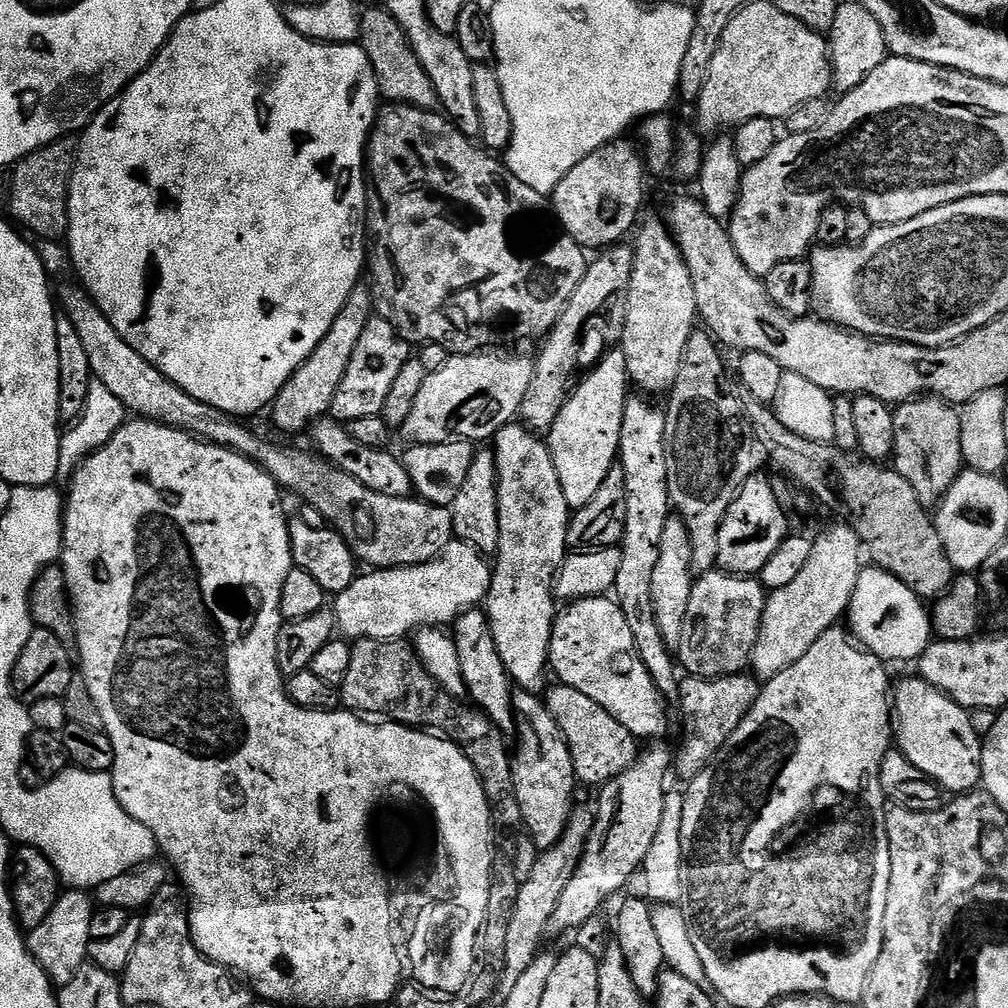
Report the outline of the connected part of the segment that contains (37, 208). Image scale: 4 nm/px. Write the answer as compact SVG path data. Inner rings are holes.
M65 134L34 150L11 169L7 211L12 211L11 219L21 229L29 228L40 242L60 242L68 235L68 183L72 180L72 165L78 151L77 141L72 139L71 135Z

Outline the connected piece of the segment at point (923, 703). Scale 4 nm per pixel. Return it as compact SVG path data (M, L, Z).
M912 674L909 680L895 685L894 695L891 697L892 705L892 731L894 744L903 754L905 761L917 768L921 777L934 780L941 789L948 794L967 794L981 783L980 750L982 740L971 726L970 715L952 700L946 698L936 688L930 687L919 675Z

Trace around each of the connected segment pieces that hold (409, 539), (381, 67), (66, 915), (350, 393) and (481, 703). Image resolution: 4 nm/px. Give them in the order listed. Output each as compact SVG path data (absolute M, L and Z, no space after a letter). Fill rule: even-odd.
M79 287L76 288L64 288L58 292L59 307L62 309L63 315L67 316L68 321L74 326L82 346L86 348L86 362L90 364L93 381L104 386L122 404L125 413L141 420L152 420L156 424L164 424L168 428L188 432L197 440L204 440L207 444L217 444L220 448L228 448L229 451L236 452L237 455L244 456L249 461L255 461L264 472L273 477L281 489L288 491L289 488L294 495L301 496L308 504L313 504L329 520L325 521L340 533L357 561L361 565L368 564L364 566L369 569L408 568L412 564L425 564L427 560L436 559L448 547L454 533L452 531L452 513L447 507L430 504L419 498L386 498L382 494L374 494L374 490L366 490L366 486L362 486L362 482L354 482L354 478L342 474L319 455L307 456L304 452L290 452L286 448L275 448L274 445L259 440L254 433L247 432L238 425L241 423L235 419L225 416L216 408L211 408L209 404L198 402L192 396L181 392L176 384L171 384L157 368L147 364L122 339L114 330L107 316L97 312L96 305L88 297L88 293Z
M379 6L365 11L360 18L360 39L366 58L376 76L376 87L385 101L394 104L409 104L411 108L426 108L429 110L437 107L436 91L418 58L412 52L404 31L398 22L388 12Z
M68 890L65 896L57 895L52 902L52 908L38 922L36 928L27 933L26 943L28 950L40 968L53 985L63 986L69 984L85 967L88 960L88 931L90 918L94 911L94 900L87 891Z
M373 318L362 330L354 352L350 354L350 364L342 374L342 382L338 382L338 390L334 394L331 419L339 420L347 426L358 418L379 416L382 406L386 402L386 394L390 394L390 386L394 378L398 378L402 366L410 358L410 345L408 341L396 333L390 322Z
M483 611L463 612L451 625L450 635L458 652L458 666L462 670L464 691L467 699L472 699L477 709L487 716L491 724L496 725L501 733L511 733L514 728L512 715L512 694L514 684L503 668L502 659L491 637L488 617Z

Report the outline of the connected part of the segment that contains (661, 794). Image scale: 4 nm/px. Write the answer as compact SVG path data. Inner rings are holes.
M660 742L648 747L652 746L645 752L643 749L625 772L599 789L600 809L594 812L588 845L584 848L584 856L574 878L570 878L570 886L562 890L562 898L558 898L558 906L554 906L554 914L548 923L549 933L583 929L595 917L592 915L615 892L622 891L635 872L637 875L643 869L646 854L650 854L650 846L654 846L658 825L662 822L666 795L664 771L667 768L669 771L674 764L671 751L667 752Z

